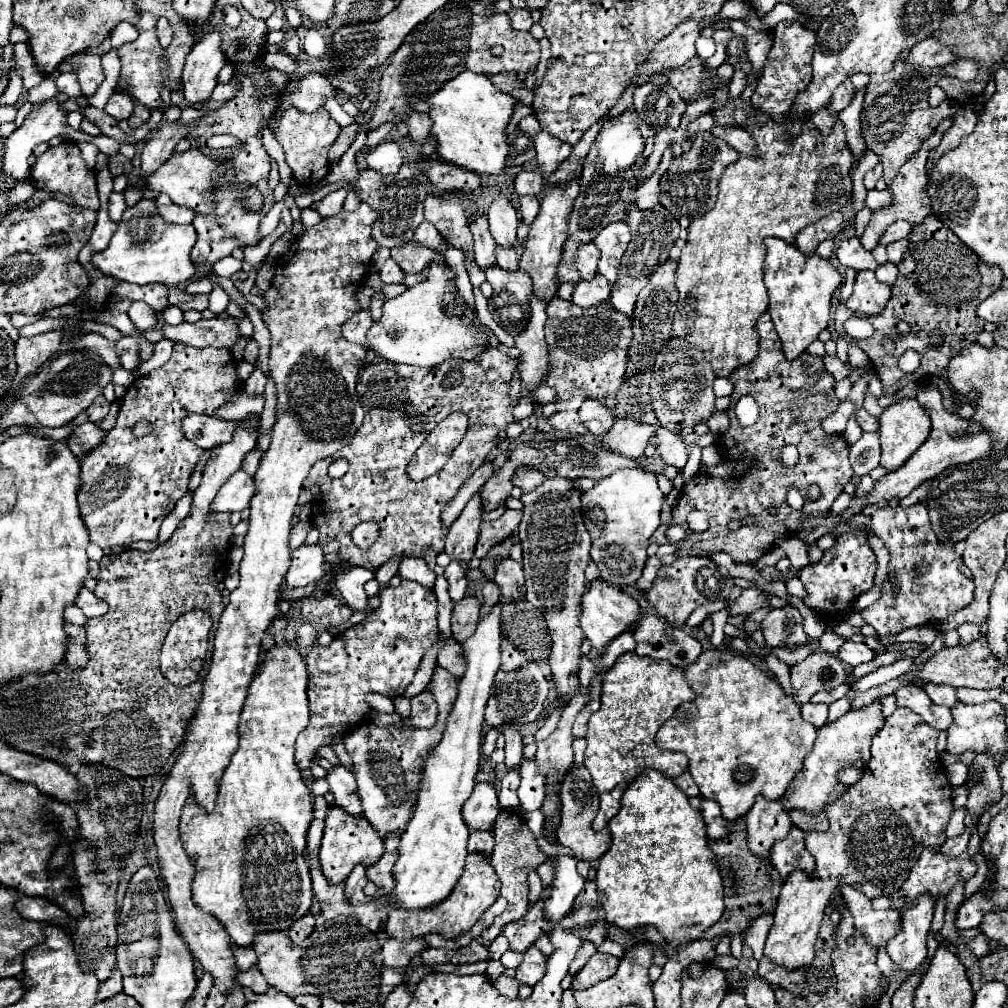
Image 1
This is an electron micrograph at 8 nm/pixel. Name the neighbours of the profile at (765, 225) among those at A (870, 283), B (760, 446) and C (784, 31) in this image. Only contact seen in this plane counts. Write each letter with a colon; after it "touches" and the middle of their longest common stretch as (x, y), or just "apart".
A: apart
B: touches (757, 344)
C: touches (769, 114)

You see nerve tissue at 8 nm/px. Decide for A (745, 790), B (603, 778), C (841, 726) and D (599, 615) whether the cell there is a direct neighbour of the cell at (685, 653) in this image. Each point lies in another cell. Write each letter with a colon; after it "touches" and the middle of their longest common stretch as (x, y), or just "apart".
A: touches (695, 660)
B: touches (659, 660)
C: apart
D: touches (637, 620)

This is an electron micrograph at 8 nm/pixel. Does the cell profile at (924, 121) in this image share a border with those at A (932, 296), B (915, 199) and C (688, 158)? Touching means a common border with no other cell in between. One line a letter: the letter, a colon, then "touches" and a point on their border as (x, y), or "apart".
A: apart
B: touches (910, 157)
C: apart

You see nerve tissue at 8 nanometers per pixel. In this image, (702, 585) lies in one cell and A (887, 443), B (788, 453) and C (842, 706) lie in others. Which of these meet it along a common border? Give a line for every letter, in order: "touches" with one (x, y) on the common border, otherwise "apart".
A: apart
B: apart
C: apart

